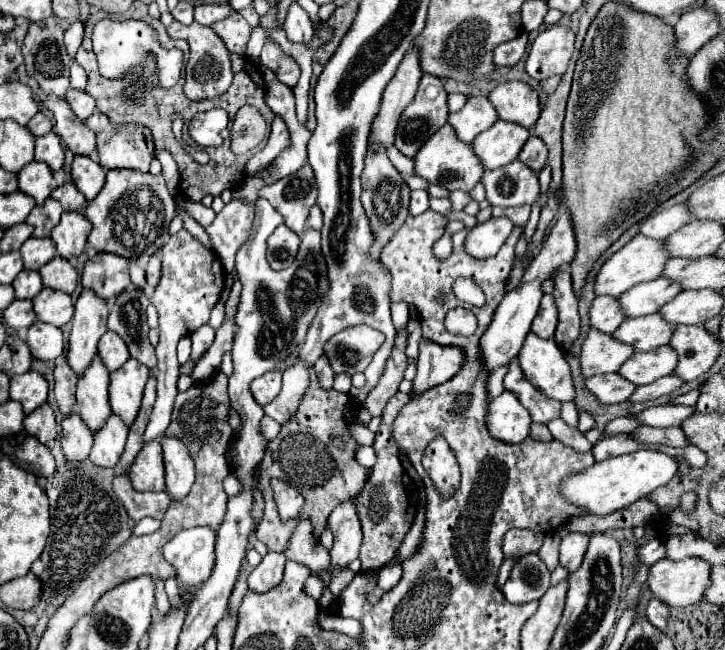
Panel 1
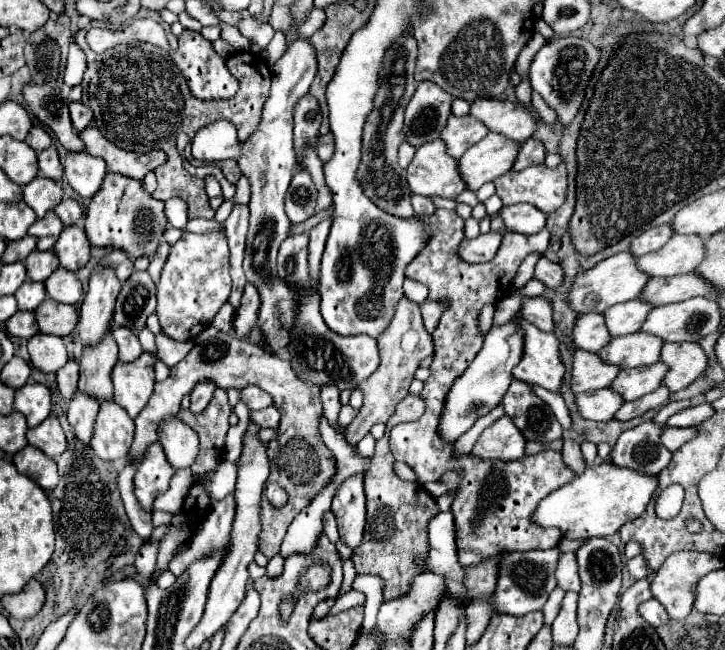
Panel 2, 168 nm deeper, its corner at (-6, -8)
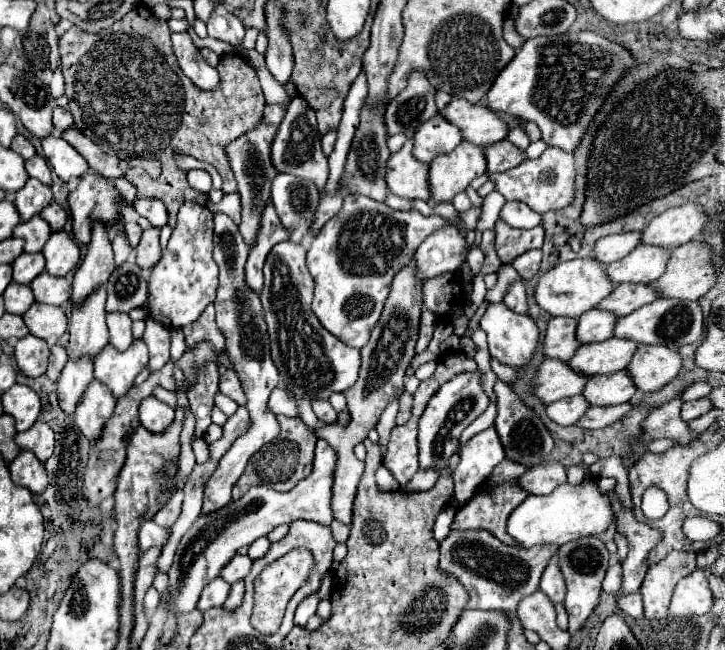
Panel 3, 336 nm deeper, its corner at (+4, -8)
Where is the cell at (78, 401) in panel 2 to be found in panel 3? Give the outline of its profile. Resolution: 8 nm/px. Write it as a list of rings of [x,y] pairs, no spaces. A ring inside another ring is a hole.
[[[67,361],[61,377],[57,379],[59,405],[67,415],[75,413],[75,407],[81,403],[89,383],[93,381],[93,361]]]

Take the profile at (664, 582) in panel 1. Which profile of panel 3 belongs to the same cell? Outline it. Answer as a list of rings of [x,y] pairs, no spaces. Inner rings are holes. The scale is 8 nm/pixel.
[[[671,551],[663,561],[649,565],[645,581],[641,585],[647,619],[667,617],[675,585],[697,569],[695,557],[697,553],[693,551]]]

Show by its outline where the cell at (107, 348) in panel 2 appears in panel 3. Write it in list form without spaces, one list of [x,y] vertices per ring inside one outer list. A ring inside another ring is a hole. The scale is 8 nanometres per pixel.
[[[105,287],[97,289],[85,307],[73,309],[69,319],[69,357],[97,357],[101,349],[109,343],[109,333],[105,325]]]

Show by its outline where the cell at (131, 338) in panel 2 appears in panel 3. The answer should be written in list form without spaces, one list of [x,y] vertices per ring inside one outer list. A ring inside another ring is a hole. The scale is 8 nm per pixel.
[[[107,313],[107,327],[109,327],[109,343],[117,351],[127,351],[133,343],[131,335],[131,319],[127,313]]]

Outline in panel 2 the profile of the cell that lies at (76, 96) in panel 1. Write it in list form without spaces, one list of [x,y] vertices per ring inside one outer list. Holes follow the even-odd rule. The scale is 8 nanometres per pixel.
[[[69,103],[69,115],[71,115],[71,123],[77,131],[83,131],[93,119],[91,109],[85,107],[83,103]]]

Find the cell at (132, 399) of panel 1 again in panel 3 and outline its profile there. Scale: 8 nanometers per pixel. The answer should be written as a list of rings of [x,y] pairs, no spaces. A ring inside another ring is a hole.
[[[143,339],[133,341],[133,345],[125,353],[107,345],[95,357],[95,379],[107,385],[111,395],[119,399],[127,395],[127,391],[133,387],[135,377],[143,371],[147,361],[149,353]]]

